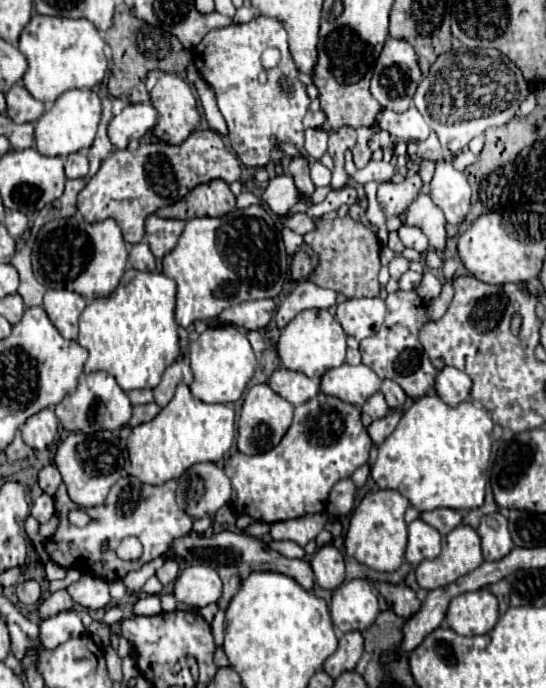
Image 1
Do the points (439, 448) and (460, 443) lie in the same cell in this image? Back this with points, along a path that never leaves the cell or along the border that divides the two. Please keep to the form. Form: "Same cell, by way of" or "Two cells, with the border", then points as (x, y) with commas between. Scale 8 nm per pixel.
Same cell, by way of (455, 451)

